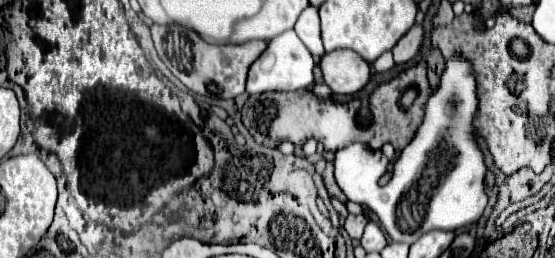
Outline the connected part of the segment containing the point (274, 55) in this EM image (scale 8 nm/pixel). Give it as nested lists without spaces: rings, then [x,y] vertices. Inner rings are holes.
[[[284,31],[276,39],[272,39],[266,51],[252,63],[248,73],[246,91],[250,95],[266,93],[266,91],[296,91],[296,89],[310,89],[314,85],[314,59],[306,45],[298,39],[294,31]]]

